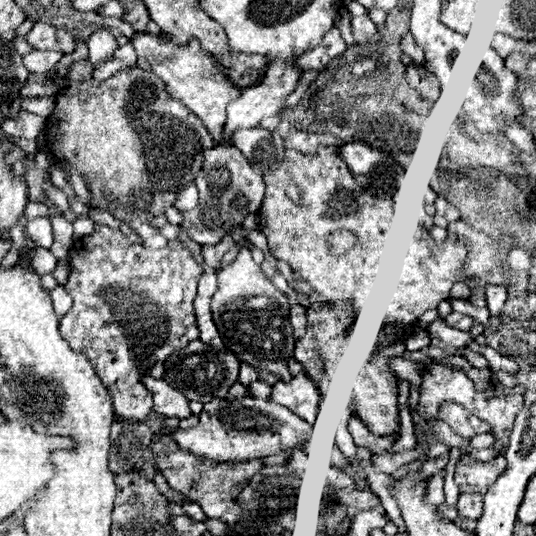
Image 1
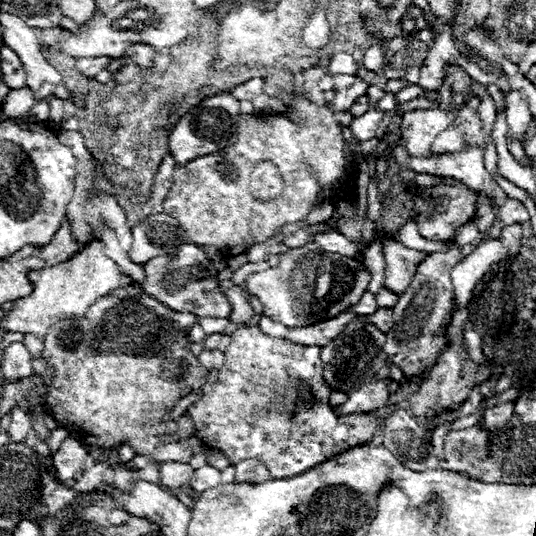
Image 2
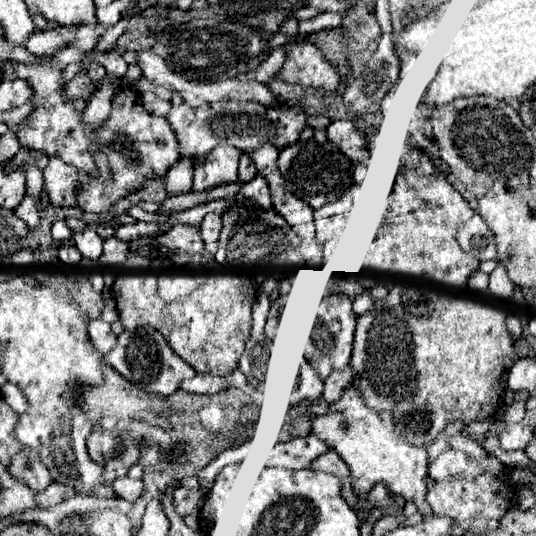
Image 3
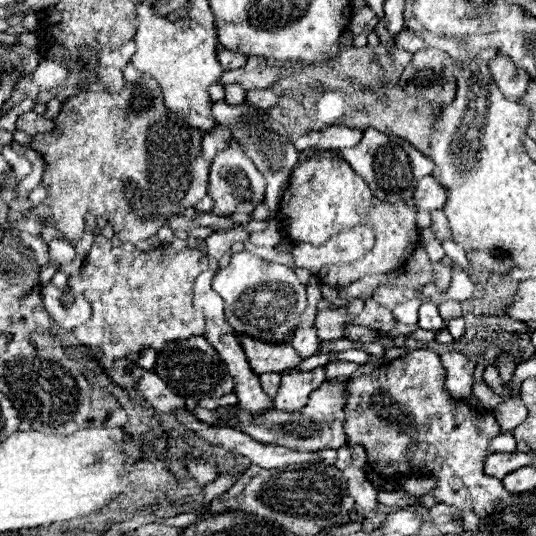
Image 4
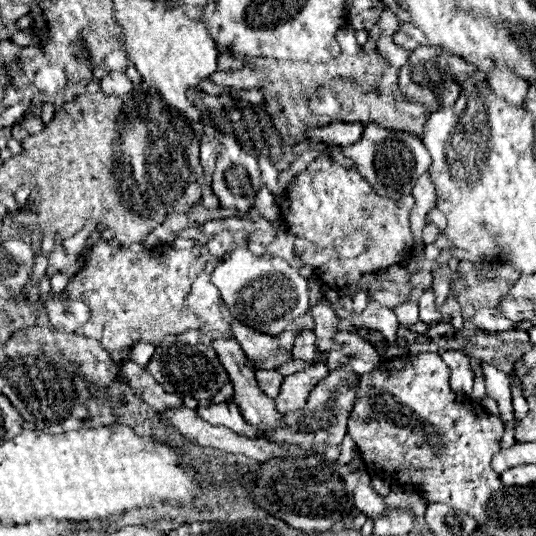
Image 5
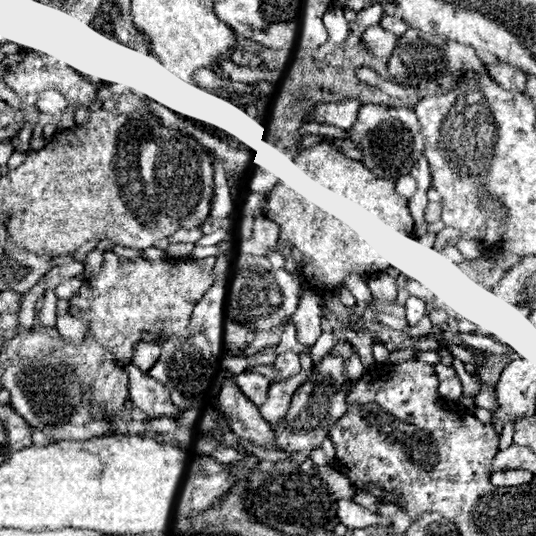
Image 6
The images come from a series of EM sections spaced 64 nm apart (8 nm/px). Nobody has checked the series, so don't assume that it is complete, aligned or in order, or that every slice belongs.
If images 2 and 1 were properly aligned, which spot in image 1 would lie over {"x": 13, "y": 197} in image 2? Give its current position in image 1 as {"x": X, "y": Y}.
{"x": 263, "y": 0}

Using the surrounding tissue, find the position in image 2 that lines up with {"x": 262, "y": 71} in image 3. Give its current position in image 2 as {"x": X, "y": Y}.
{"x": 457, "y": 342}

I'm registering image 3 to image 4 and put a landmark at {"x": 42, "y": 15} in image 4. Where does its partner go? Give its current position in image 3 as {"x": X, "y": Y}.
{"x": 527, "y": 496}

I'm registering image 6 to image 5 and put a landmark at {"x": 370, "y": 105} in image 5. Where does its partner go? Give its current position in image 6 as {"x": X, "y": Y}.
{"x": 362, "y": 92}

